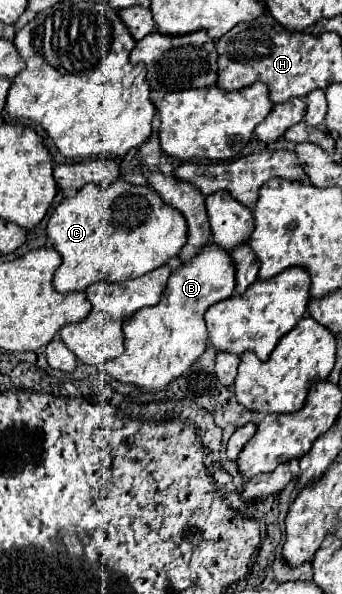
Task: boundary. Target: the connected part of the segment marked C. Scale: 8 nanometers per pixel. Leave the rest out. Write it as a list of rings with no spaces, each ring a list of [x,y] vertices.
[[[93,158],[77,164],[59,164],[55,166],[53,176],[59,188],[81,188],[77,196],[65,198],[55,208],[47,224],[49,240],[63,256],[63,264],[53,276],[57,292],[85,290],[99,280],[123,282],[143,276],[157,266],[167,264],[167,260],[177,256],[183,248],[187,240],[183,216],[145,184],[133,186],[125,180],[117,180],[121,172],[115,160]]]

